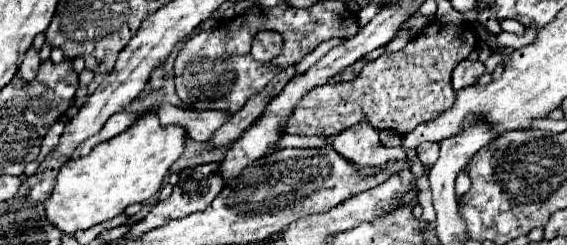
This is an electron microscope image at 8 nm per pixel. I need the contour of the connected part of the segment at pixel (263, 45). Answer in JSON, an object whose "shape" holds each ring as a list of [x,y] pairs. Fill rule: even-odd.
{"shape":[[[259,31],[253,39],[253,47],[251,47],[251,57],[255,57],[261,63],[271,61],[273,57],[277,57],[283,49],[283,37],[281,33],[275,31]]]}

